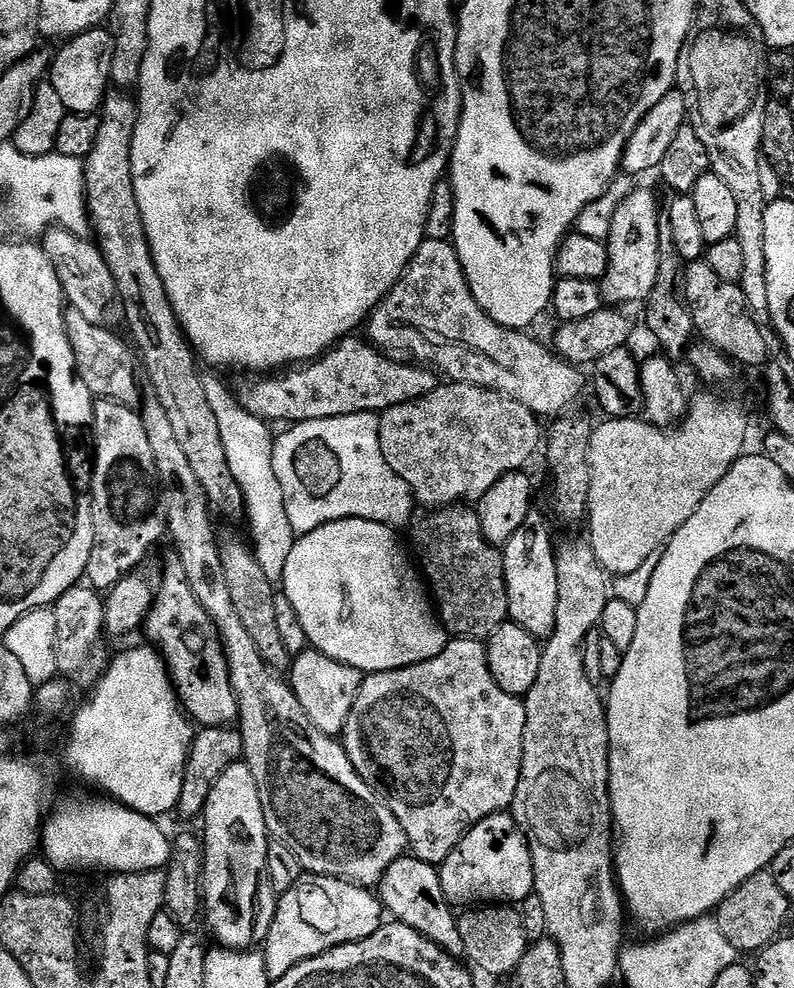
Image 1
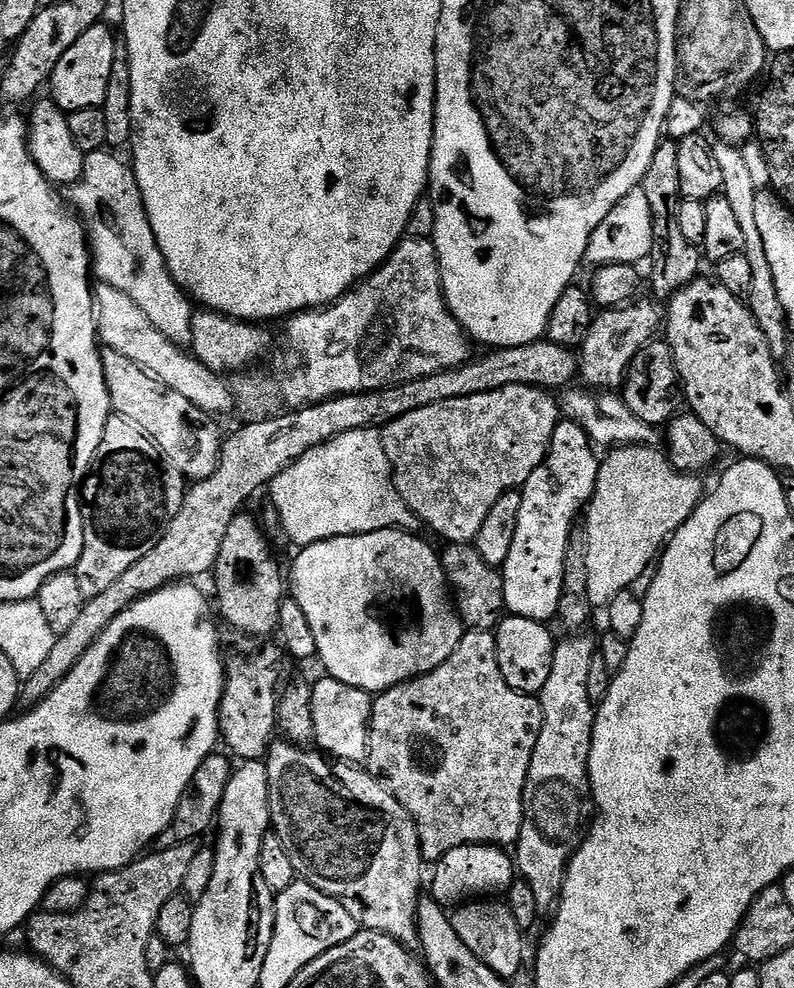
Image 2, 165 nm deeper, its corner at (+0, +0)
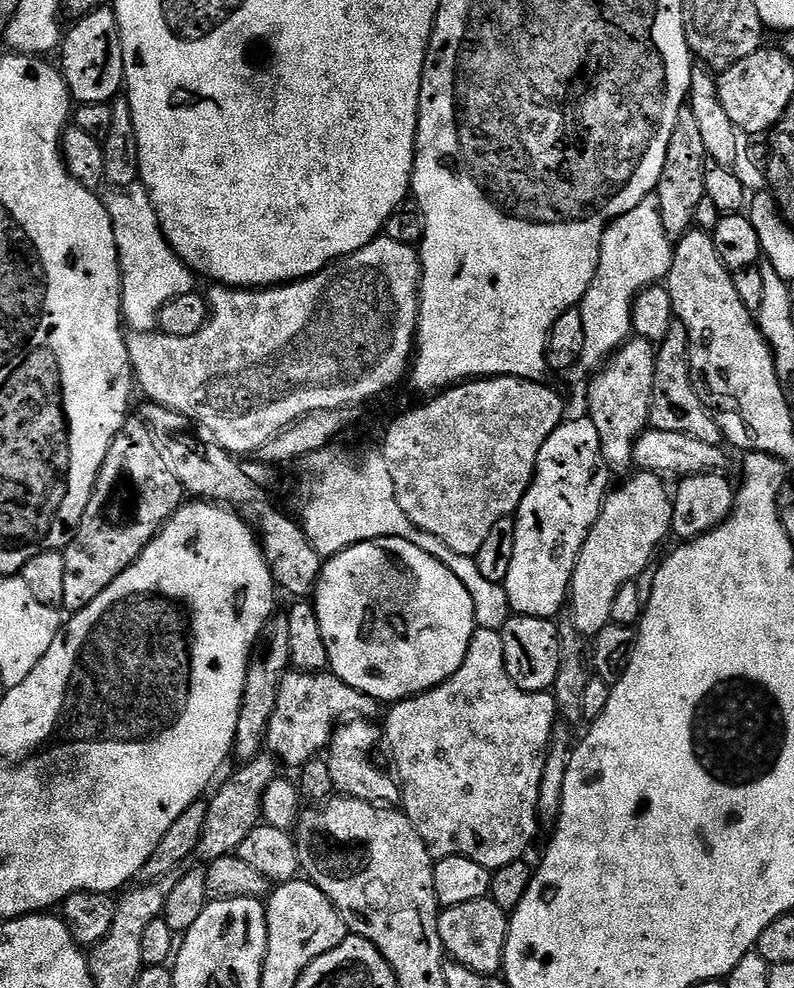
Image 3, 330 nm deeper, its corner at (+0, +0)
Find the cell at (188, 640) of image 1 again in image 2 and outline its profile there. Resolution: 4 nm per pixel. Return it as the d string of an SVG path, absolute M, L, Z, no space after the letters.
M273 646L254 653L249 660L244 656L227 657L224 693L220 699L220 740L237 761L264 760L274 743L278 732L276 711L282 691L280 656L281 649Z

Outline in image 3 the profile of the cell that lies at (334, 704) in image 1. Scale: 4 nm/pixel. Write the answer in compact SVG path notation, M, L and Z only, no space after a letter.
M352 718L341 723L333 732L332 743L326 749L332 787L337 793L356 800L365 800L377 806L396 806L401 803L399 783L382 769L372 768L372 751L379 740L381 743L382 732L373 721Z

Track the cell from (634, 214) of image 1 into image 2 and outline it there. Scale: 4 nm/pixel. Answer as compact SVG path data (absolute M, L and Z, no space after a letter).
M651 299L629 302L619 308L605 308L593 319L586 342L578 349L578 372L583 383L592 390L616 390L624 383L634 356L652 340L662 328L662 312Z

